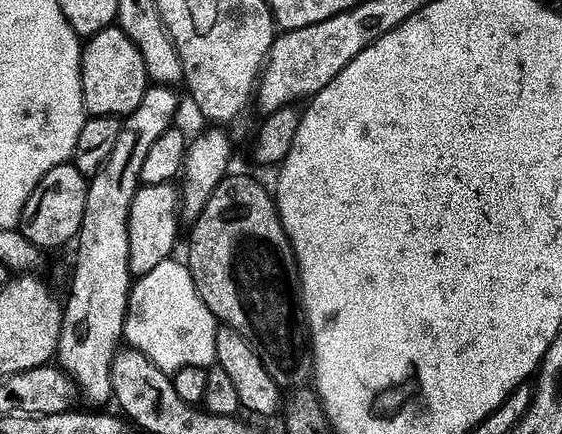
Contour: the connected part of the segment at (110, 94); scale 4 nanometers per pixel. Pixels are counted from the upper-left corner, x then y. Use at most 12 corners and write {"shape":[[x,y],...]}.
{"shape":[[119,27],[80,55],[84,112],[128,117],[150,87]]}

